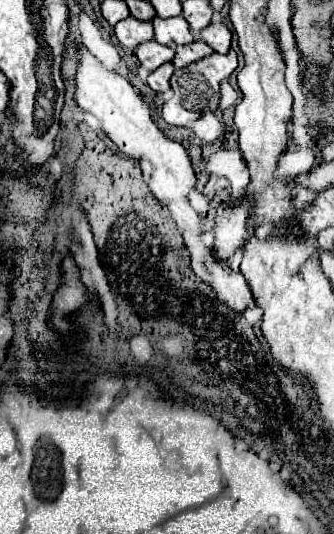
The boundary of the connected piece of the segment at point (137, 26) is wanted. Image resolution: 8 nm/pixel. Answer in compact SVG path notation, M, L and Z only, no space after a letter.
M128 17L124 21L120 21L116 27L116 37L120 41L122 47L128 47L128 49L136 49L140 43L144 41L152 41L154 39L154 27L152 23L146 23L146 21L138 21L134 17Z

